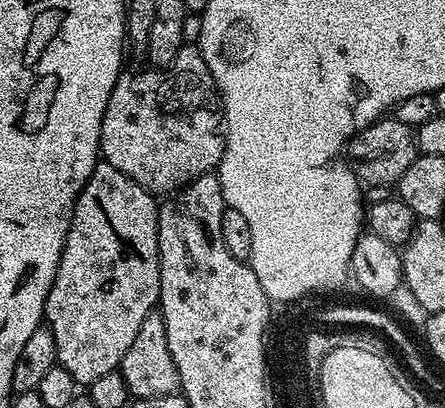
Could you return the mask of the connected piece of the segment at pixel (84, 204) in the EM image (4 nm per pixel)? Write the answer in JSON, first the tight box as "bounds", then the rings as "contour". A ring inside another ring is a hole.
{"bounds":[45,160,159,384],"contour":[[[102,160],[95,163],[85,188],[75,201],[57,276],[47,297],[45,322],[53,332],[56,363],[63,366],[77,384],[90,384],[105,376],[105,372],[118,370],[129,344],[137,337],[141,320],[156,309],[159,300],[159,207],[156,195]]]}

